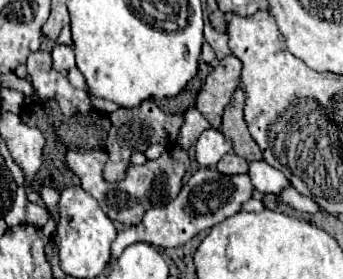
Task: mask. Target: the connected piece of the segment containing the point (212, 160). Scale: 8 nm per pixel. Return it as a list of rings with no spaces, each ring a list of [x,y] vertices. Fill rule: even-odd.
[[[206,129],[196,141],[196,161],[202,167],[214,167],[232,149],[232,141],[218,129]]]

